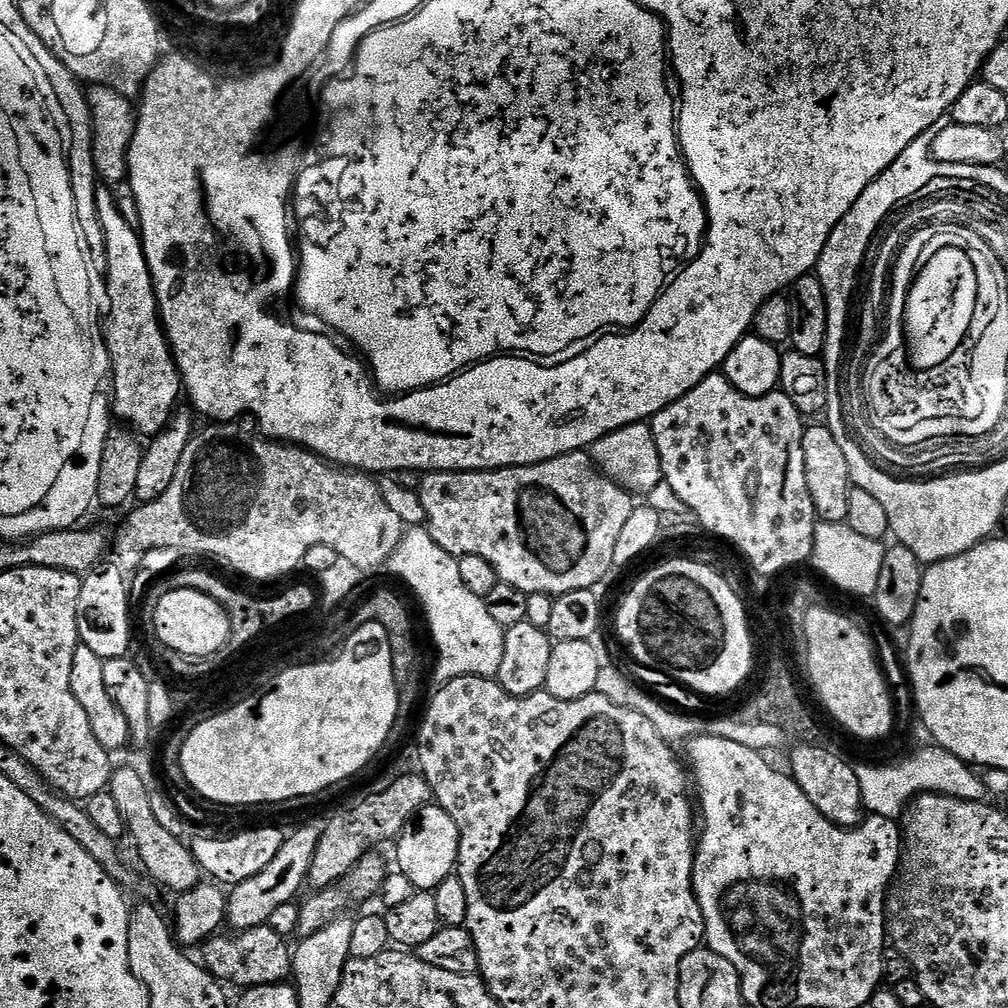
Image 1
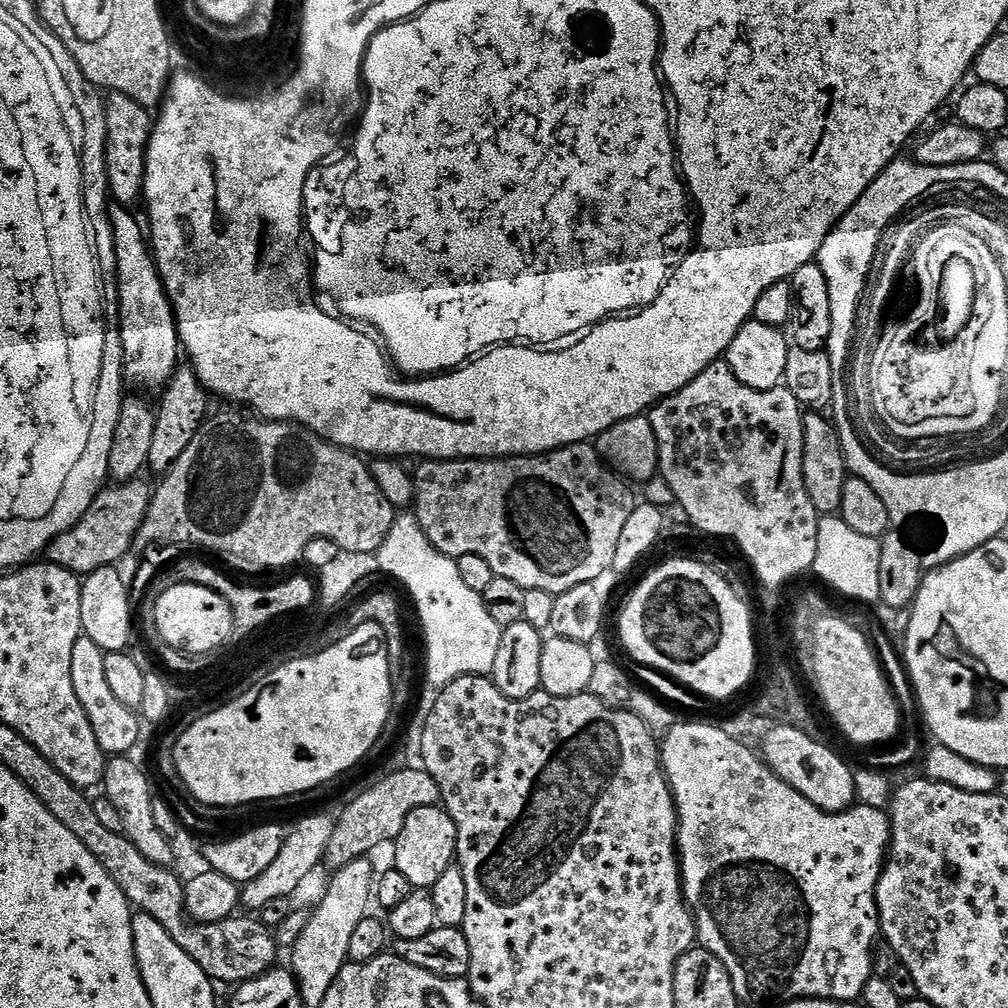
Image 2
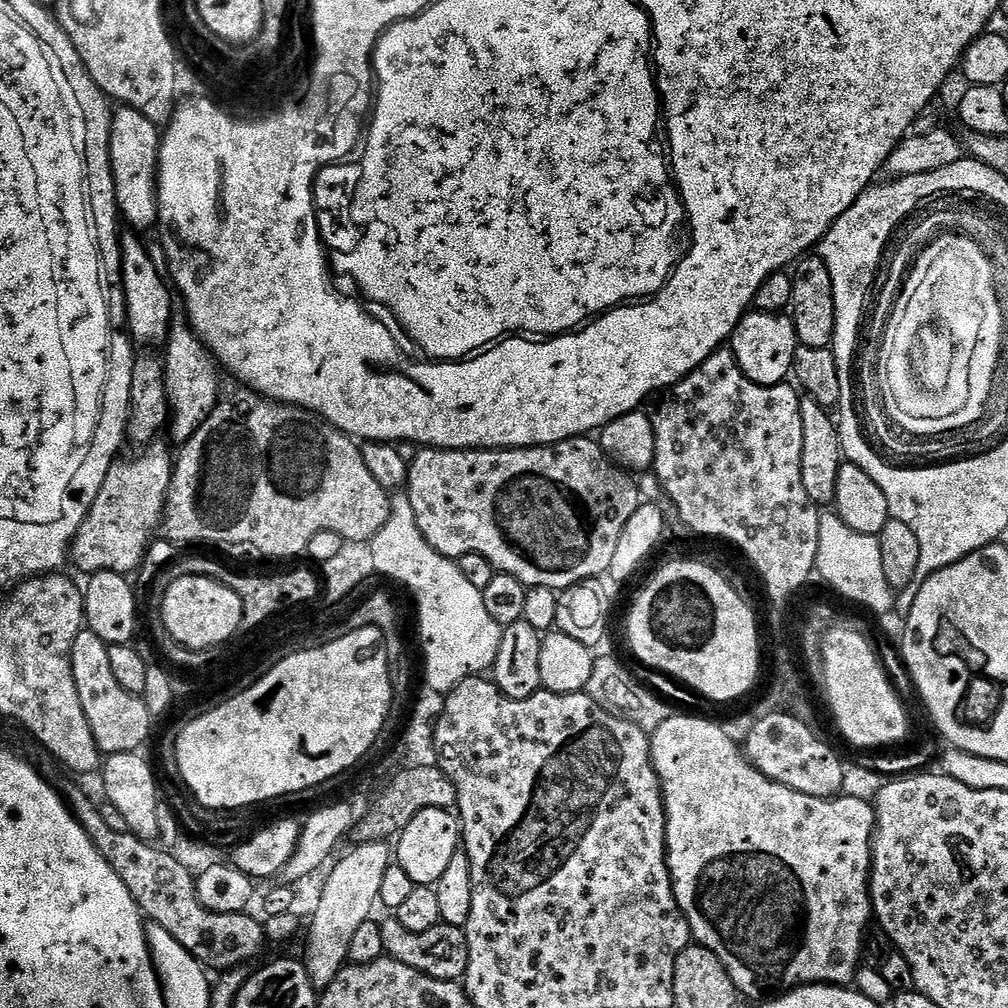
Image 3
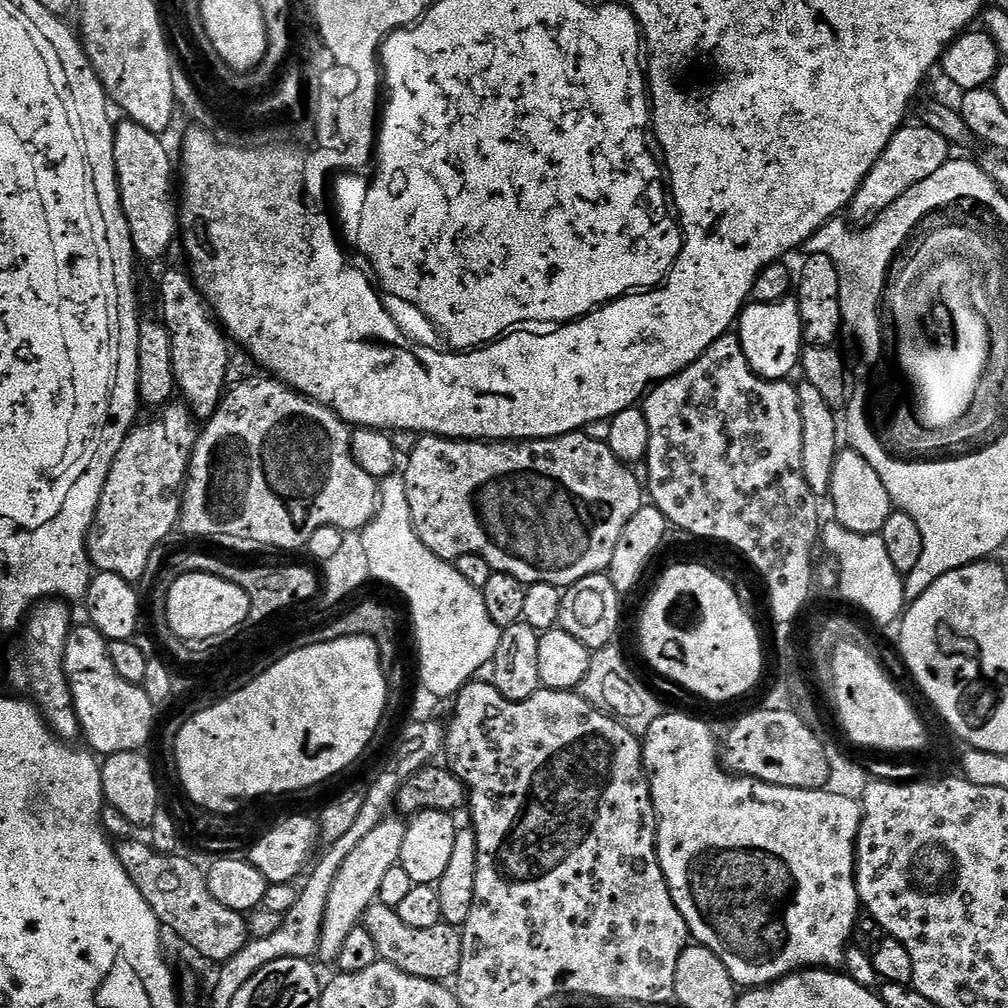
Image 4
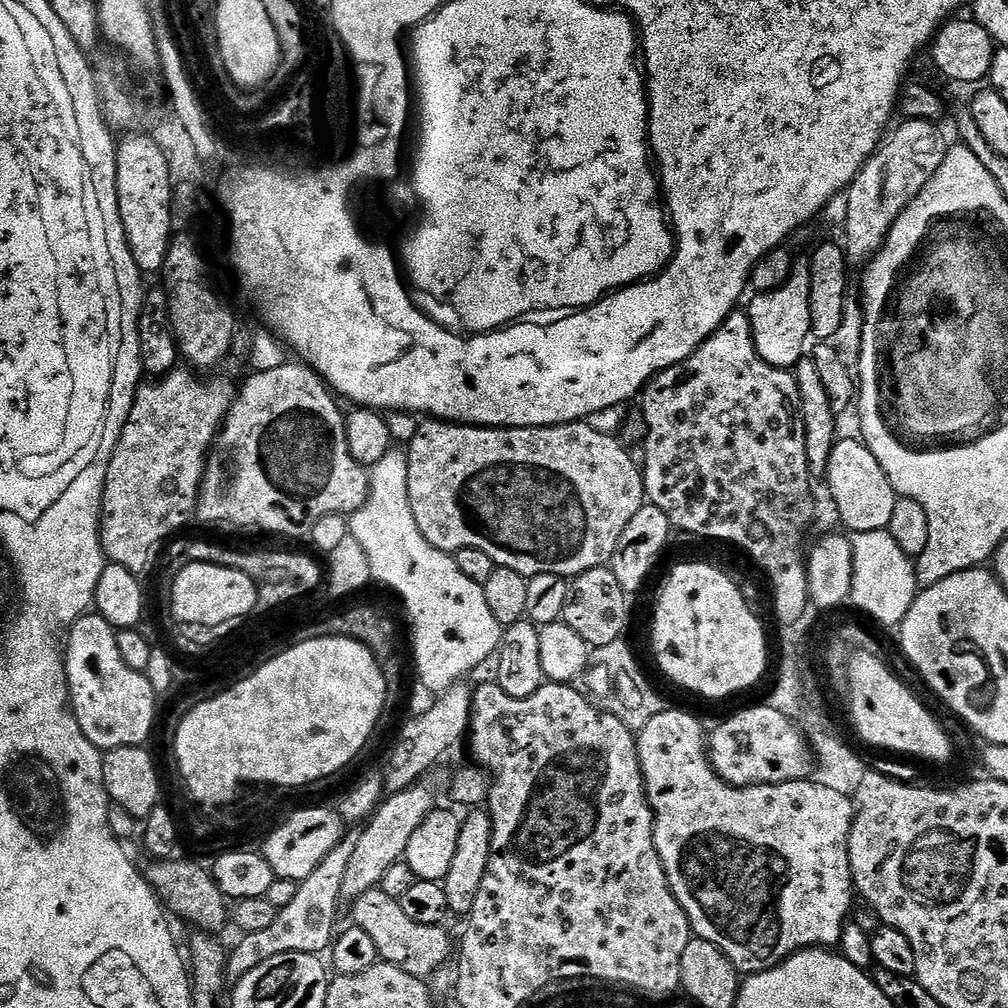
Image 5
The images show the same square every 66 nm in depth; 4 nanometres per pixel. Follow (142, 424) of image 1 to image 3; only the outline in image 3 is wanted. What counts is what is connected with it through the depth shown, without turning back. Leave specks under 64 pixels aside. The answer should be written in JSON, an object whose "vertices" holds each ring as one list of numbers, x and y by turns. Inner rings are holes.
{"vertices":[[124,234,119,237,119,245,121,248,121,286,124,288,125,292,127,331,130,333,131,339,135,341,137,345,157,344,157,346,160,346,167,341,168,329,171,328,174,323,174,317,172,317,172,298,168,294,169,285,166,283,162,272,162,277,160,277,160,272,158,269,156,269,156,264,154,261,152,261,151,254,144,249,143,242,136,237,139,235,128,235,132,236,126,236,126,234]]}

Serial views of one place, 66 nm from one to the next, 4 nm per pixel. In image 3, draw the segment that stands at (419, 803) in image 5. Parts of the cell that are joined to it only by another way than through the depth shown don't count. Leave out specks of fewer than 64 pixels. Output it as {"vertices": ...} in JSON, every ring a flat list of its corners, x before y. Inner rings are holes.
{"vertices":[[378,840,369,844,356,844,338,860,327,869,328,877,324,880,324,889,312,912,312,921,308,924,308,941,304,944,302,955,304,971,308,973,312,987,317,990,329,988,334,978,338,978,338,974,348,964,348,947,358,926,373,919,372,911,377,911,382,890,382,874,386,874,390,867,390,848,387,843]]}

